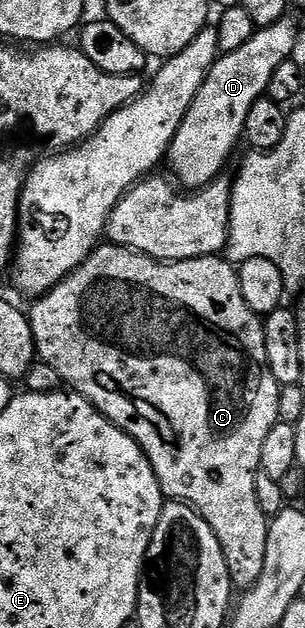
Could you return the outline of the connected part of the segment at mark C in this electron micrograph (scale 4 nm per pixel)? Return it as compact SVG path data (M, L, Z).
M100 246L76 272L66 276L56 288L52 288L46 296L38 297L32 304L35 305L29 308L29 319L38 359L53 366L53 370L61 374L64 385L70 391L86 398L101 415L113 422L113 426L134 438L151 463L164 497L180 504L189 504L198 512L223 547L232 585L239 590L250 589L257 578L261 578L261 566L265 566L265 542L269 523L269 517L261 514L261 508L257 506L255 473L259 471L261 446L265 443L265 437L279 423L281 385L275 381L267 365L263 320L253 310L249 310L245 298L241 298L236 265L222 255L168 262L144 256L130 248Z

